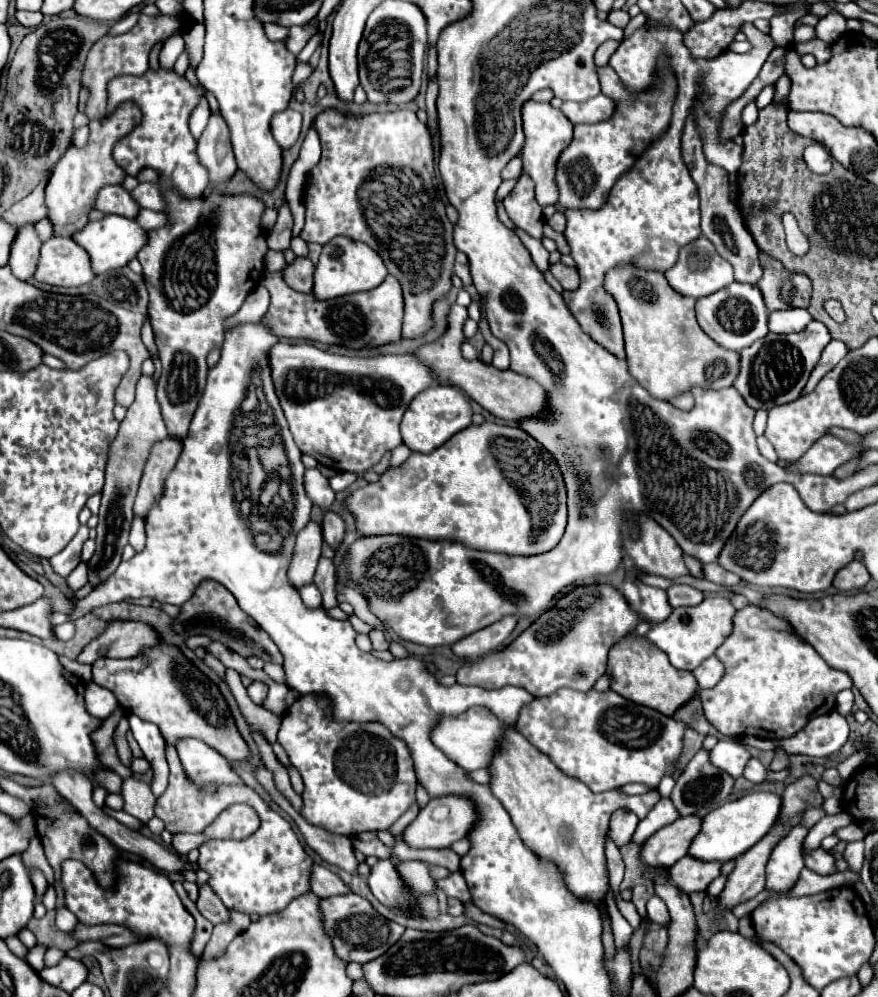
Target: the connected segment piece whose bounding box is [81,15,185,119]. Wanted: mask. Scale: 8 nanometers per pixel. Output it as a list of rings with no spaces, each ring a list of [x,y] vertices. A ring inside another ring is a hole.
[[[141,15],[139,21],[137,21],[137,25],[131,31],[127,31],[123,35],[117,35],[117,37],[105,35],[101,41],[97,41],[95,47],[87,55],[87,63],[85,63],[83,77],[81,77],[83,79],[81,83],[85,87],[89,87],[89,91],[91,91],[85,115],[89,119],[101,119],[105,115],[105,87],[107,87],[107,81],[113,79],[113,77],[117,77],[117,75],[143,75],[149,69],[151,47],[157,41],[165,41],[173,31],[177,31],[183,25],[185,25],[185,17],[159,15],[155,19],[155,17]]]

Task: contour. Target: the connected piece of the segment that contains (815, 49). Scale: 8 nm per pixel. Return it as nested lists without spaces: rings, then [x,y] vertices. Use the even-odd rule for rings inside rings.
[[[821,39],[793,45],[793,49],[799,51],[799,55],[805,55],[805,53],[815,55],[817,57],[817,63],[827,63],[827,59],[831,59],[831,45],[825,43],[825,41],[821,41]]]

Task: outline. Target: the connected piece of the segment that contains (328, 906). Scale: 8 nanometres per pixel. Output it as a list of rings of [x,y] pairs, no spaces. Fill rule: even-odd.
[[[355,893],[321,899],[319,901],[319,909],[321,909],[321,915],[323,915],[323,929],[333,941],[335,955],[339,959],[347,961],[347,963],[351,963],[351,961],[365,963],[369,959],[377,959],[393,943],[397,943],[399,937],[405,931],[403,925],[385,919],[383,915],[379,915],[375,911],[375,907],[367,899],[363,899],[363,897],[355,895]]]

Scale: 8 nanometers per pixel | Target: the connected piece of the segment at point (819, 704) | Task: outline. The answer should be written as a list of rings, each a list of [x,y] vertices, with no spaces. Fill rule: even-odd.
[[[747,605],[745,609],[737,611],[733,621],[733,635],[717,649],[717,657],[725,663],[725,679],[717,683],[713,689],[701,691],[701,703],[705,717],[713,723],[713,727],[721,735],[755,735],[765,739],[785,739],[795,735],[809,719],[829,713],[835,709],[835,695],[843,689],[851,687],[851,679],[847,673],[833,669],[821,659],[813,647],[811,651],[805,651],[807,643],[799,637],[795,637],[793,627],[781,619],[775,617],[771,611],[759,607],[759,605]]]

